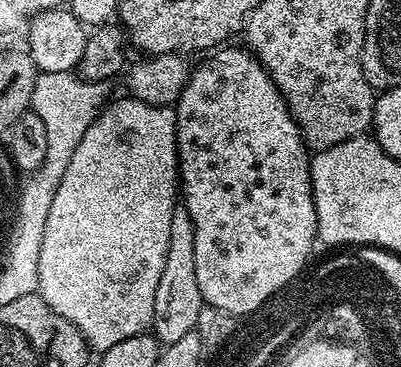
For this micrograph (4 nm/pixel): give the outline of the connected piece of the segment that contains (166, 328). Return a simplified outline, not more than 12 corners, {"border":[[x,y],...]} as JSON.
{"border":[[174,206],[152,332],[163,346],[195,332],[196,231]]}

